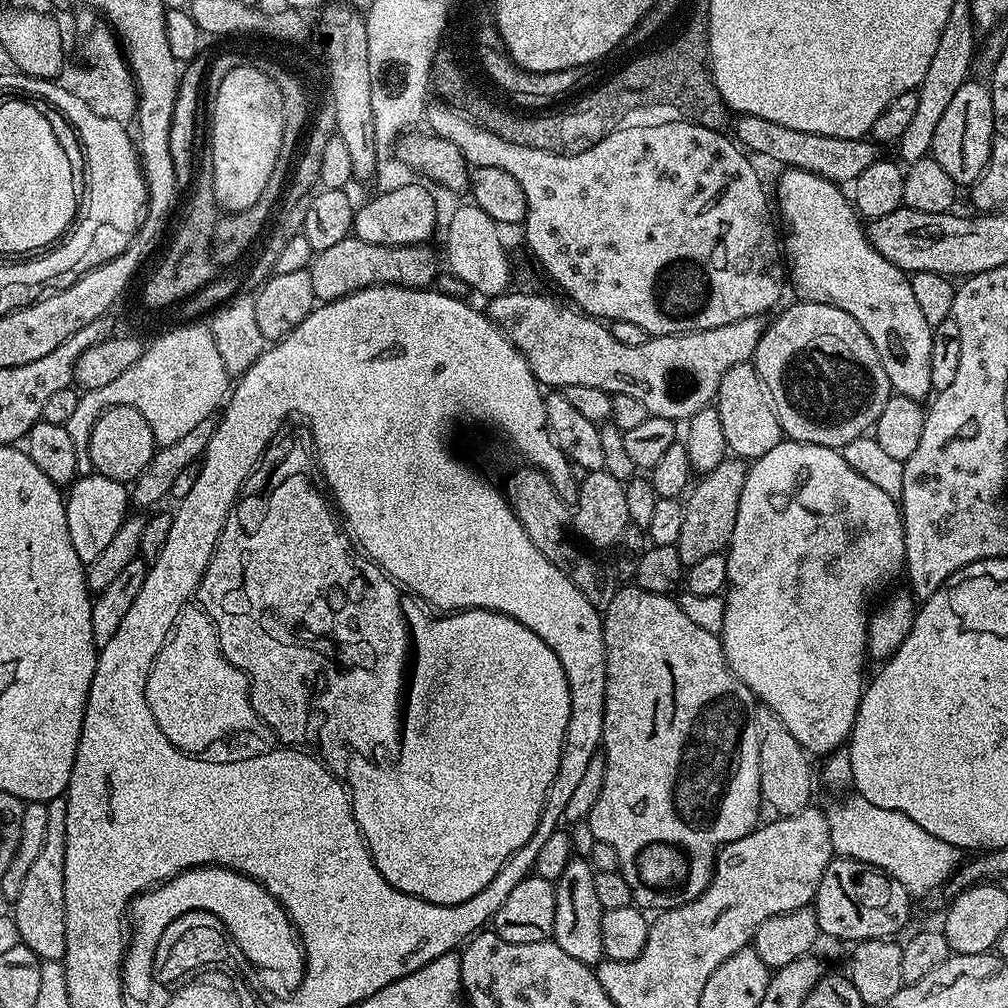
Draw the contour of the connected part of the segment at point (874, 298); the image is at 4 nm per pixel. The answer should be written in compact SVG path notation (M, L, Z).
M784 168L781 173L780 181L776 184L776 196L780 199L778 216L779 219L780 216L784 219L784 228L788 231L788 237L783 237L782 240L782 252L786 257L786 272L790 277L791 287L793 284L800 295L797 297L804 302L833 304L836 308L846 310L846 314L850 314L850 318L854 318L854 322L858 322L858 326L866 330L866 338L874 342L874 350L878 350L878 358L882 358L882 370L886 370L886 378L893 393L911 400L927 401L932 392L932 326L927 324L925 315L914 298L909 277L901 268L894 266L894 262L882 258L882 254L874 250L861 217L841 185L797 168Z

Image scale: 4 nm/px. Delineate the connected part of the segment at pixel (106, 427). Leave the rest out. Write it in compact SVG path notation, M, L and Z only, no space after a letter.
M116 404L112 408L108 408L102 413L97 420L90 426L92 432L88 436L88 456L86 452L86 460L93 464L95 471L106 478L114 478L118 483L125 486L131 485L138 478L138 474L142 474L142 470L146 470L146 466L150 462L150 458L157 450L157 442L154 434L150 430L150 422L146 422L146 418L142 418L142 414L138 414L138 410L134 410L134 406L126 406L125 404Z

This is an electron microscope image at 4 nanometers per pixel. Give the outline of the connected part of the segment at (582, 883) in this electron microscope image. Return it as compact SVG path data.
M573 858L562 870L562 878L554 881L556 885L556 905L554 906L554 930L552 939L570 958L578 958L578 962L595 966L605 959L602 946L602 911L598 897L594 891L596 872L587 859Z

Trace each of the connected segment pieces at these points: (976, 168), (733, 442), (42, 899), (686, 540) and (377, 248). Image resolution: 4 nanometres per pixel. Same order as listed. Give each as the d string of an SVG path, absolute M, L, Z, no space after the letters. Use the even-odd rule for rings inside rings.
M972 78L962 86L962 90L958 90L958 94L954 94L950 106L946 106L934 130L930 156L938 162L938 166L942 166L942 170L946 170L946 174L950 174L958 186L971 186L986 170L993 138L994 102L991 87L987 83L979 84L976 78Z
M755 363L735 364L722 374L722 382L716 391L714 407L718 410L718 418L722 422L722 434L726 434L728 452L744 462L762 458L762 454L770 454L774 446L782 439L780 423L764 384L756 372Z
M59 796L47 801L48 806L48 829L42 850L38 858L34 858L34 866L26 874L26 882L22 882L22 894L14 902L14 917L16 920L19 943L25 944L34 954L40 956L41 961L63 961L66 954L66 898L64 897L64 863L66 862L66 842L64 841L64 811L66 799Z
M725 458L718 466L714 466L714 470L703 473L687 493L682 514L682 534L678 534L676 543L685 566L727 549L734 534L734 522L738 518L738 502L742 498L745 471L745 465L739 459Z
M352 235L337 245L317 253L309 265L311 286L317 301L327 302L348 296L360 289L377 287L382 284L398 284L402 288L426 288L435 285L436 271L442 268L436 261L436 252L428 244L407 244L390 247L385 244L363 242Z

